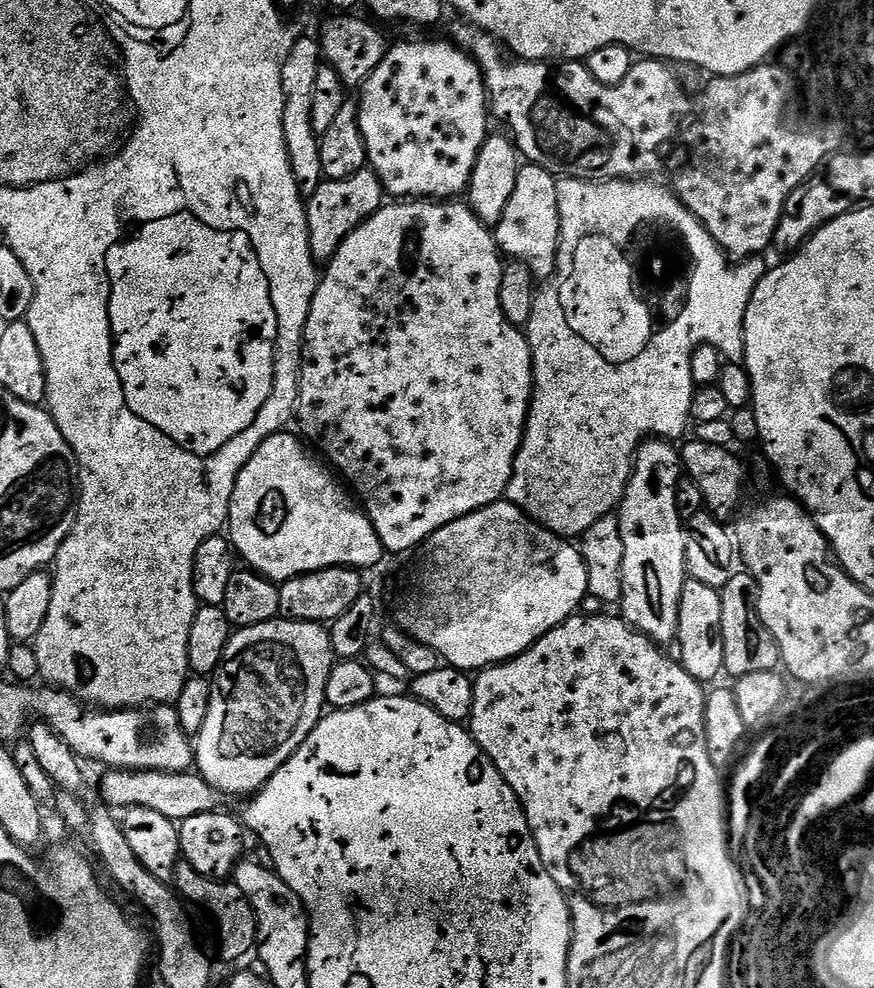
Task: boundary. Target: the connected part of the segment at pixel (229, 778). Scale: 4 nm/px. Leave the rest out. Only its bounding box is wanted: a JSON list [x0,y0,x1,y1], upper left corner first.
[194,618,333,798]

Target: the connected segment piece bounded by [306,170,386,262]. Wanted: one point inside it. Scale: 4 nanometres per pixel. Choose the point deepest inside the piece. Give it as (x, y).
(338, 207)

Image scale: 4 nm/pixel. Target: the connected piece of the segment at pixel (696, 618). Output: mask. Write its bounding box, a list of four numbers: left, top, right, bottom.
[675,578,725,686]

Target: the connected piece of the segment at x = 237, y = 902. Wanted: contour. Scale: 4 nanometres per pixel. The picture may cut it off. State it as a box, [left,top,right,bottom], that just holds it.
[174,862,257,964]

